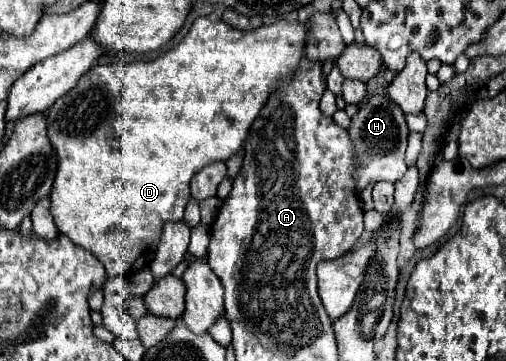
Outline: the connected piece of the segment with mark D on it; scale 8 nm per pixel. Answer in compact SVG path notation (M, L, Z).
M198 17L186 37L168 53L154 61L138 61L138 63L114 63L114 65L96 65L92 67L74 89L70 89L66 95L62 95L48 111L46 111L46 123L48 123L48 139L58 155L58 171L54 177L54 185L50 191L50 203L52 203L52 217L56 221L56 227L60 233L70 237L78 247L90 251L106 269L108 277L124 277L130 275L130 271L140 271L150 265L154 259L156 245L162 235L162 223L166 221L180 221L184 215L184 207L190 199L190 179L194 173L200 171L200 167L220 159L226 161L232 157L244 143L248 129L266 103L270 89L278 87L282 81L290 77L294 67L298 65L304 49L304 37L306 37L306 25L294 25L286 21L278 21L272 25L258 27L254 31L238 31L222 21L212 23L206 17Z

